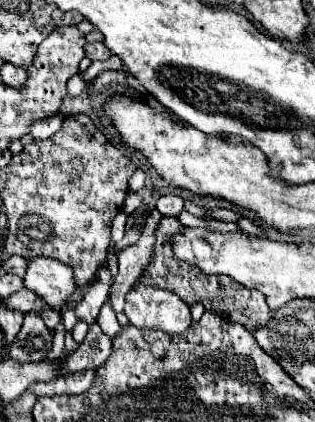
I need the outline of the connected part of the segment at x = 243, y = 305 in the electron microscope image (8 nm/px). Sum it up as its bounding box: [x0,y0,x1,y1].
[139,216,271,330]

